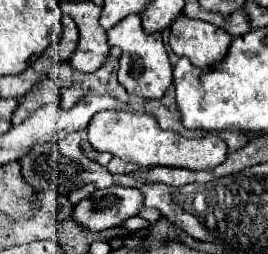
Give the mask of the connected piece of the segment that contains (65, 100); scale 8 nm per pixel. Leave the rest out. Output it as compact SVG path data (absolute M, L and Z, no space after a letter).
M112 48L104 66L100 66L92 74L72 70L70 62L64 62L62 66L56 66L50 72L50 78L60 88L60 98L62 98L60 106L64 106L64 110L72 108L72 106L76 106L76 102L80 102L80 98L86 98L88 94L112 96L112 98L128 104L130 96L124 90L124 86L120 86L120 82L116 78L118 60L120 60L120 48Z

